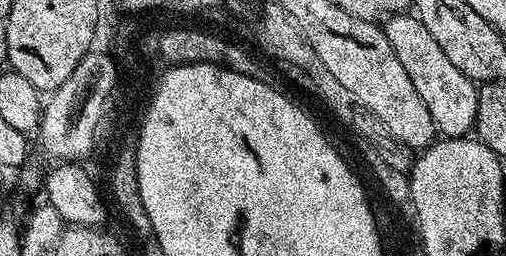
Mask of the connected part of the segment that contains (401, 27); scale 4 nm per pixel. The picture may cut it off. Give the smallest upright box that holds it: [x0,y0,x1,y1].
[385,18,478,138]

